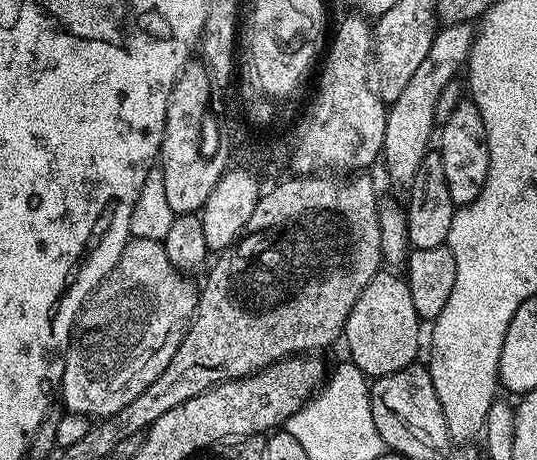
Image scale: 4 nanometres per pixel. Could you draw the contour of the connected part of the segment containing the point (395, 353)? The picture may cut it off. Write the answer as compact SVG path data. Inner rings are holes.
M381 271L366 283L358 303L350 311L344 324L343 344L348 344L350 361L368 379L402 371L402 367L413 364L420 353L420 316L414 311L414 299L410 299L410 287L403 276Z

